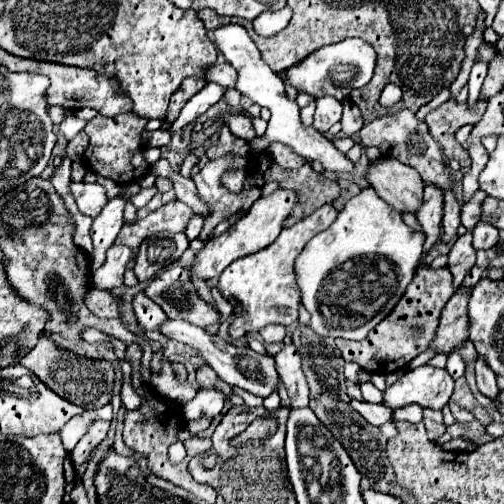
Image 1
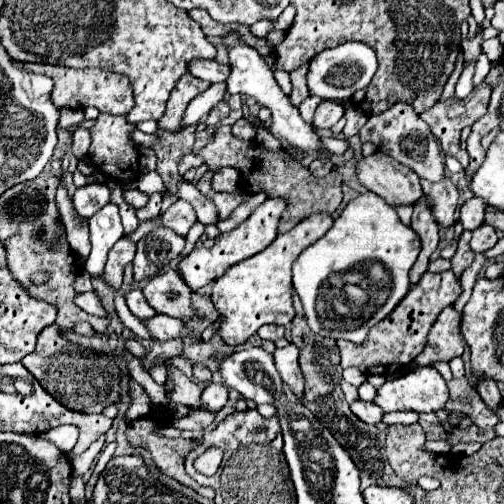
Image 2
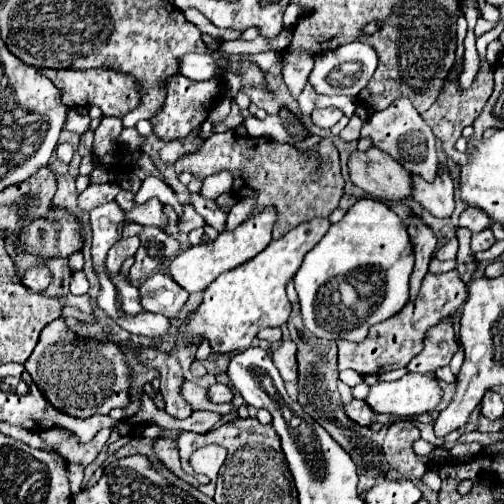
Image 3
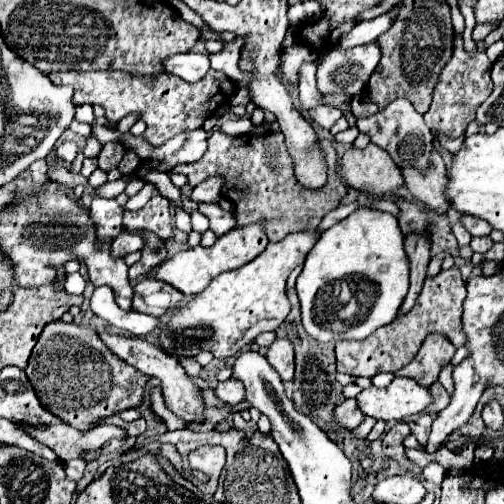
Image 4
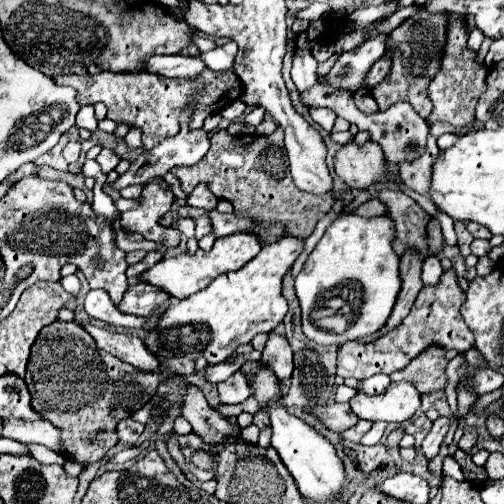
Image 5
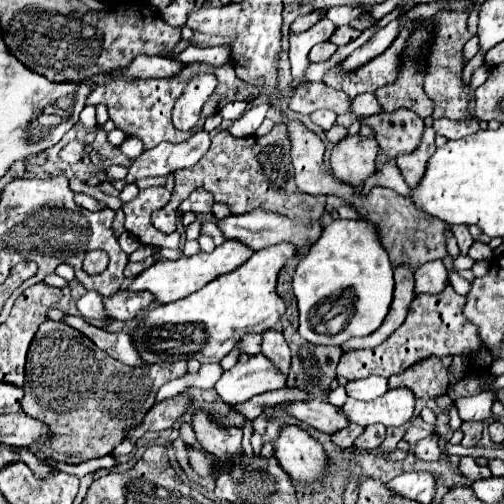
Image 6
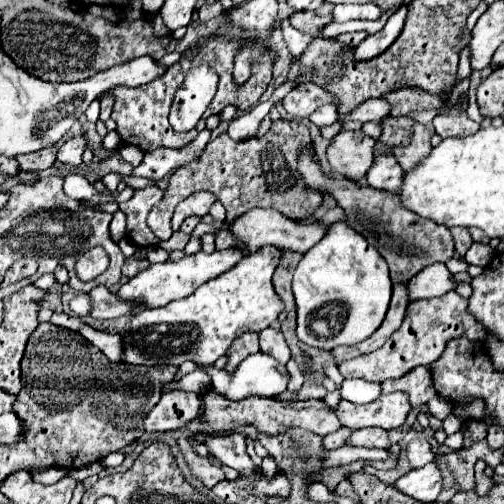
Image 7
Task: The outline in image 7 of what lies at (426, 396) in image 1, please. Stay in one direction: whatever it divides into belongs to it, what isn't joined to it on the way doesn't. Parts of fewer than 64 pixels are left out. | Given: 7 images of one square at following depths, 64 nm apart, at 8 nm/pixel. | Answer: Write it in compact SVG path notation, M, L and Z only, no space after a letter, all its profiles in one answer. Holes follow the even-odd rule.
M394 392L388 396L380 396L370 404L352 404L348 400L340 400L336 406L336 416L344 428L360 430L366 426L376 426L384 430L400 428L410 412L408 396L402 392Z

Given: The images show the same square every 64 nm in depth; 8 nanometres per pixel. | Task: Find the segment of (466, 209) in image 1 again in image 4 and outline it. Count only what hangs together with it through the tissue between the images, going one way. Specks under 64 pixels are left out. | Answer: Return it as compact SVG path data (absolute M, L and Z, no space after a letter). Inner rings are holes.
M462 216L460 222L464 224L464 228L472 236L490 236L490 232L492 232L492 226L490 224L484 224L484 220L476 220L472 216Z

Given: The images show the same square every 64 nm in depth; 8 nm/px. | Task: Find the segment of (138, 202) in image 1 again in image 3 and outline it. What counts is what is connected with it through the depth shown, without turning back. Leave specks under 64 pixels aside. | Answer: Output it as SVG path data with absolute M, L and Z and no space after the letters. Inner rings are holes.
M121 190L116 196L115 201L124 211L129 211L136 206L136 203L134 202L134 194L127 190Z

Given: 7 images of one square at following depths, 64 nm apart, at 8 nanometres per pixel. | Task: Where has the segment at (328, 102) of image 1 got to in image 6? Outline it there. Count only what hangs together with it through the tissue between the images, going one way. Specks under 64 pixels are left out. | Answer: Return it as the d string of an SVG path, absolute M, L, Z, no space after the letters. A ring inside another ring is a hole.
M316 110L316 112L312 112L310 120L316 126L320 126L322 130L330 130L332 124L336 122L336 112L332 112L332 110Z

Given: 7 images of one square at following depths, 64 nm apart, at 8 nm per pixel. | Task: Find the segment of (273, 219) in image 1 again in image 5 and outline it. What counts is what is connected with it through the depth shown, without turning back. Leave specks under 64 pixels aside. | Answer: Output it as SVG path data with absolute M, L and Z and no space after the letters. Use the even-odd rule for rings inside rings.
M236 234L236 236L226 236L226 238L218 238L214 248L210 252L202 252L198 250L194 256L190 254L180 254L176 258L164 258L158 264L154 264L148 272L144 272L140 276L140 282L150 284L154 288L164 290L168 296L172 298L186 298L188 294L194 294L198 290L204 290L216 276L232 272L242 268L246 262L250 262L258 252L262 250L260 242L256 240L256 236L248 236L248 234Z

